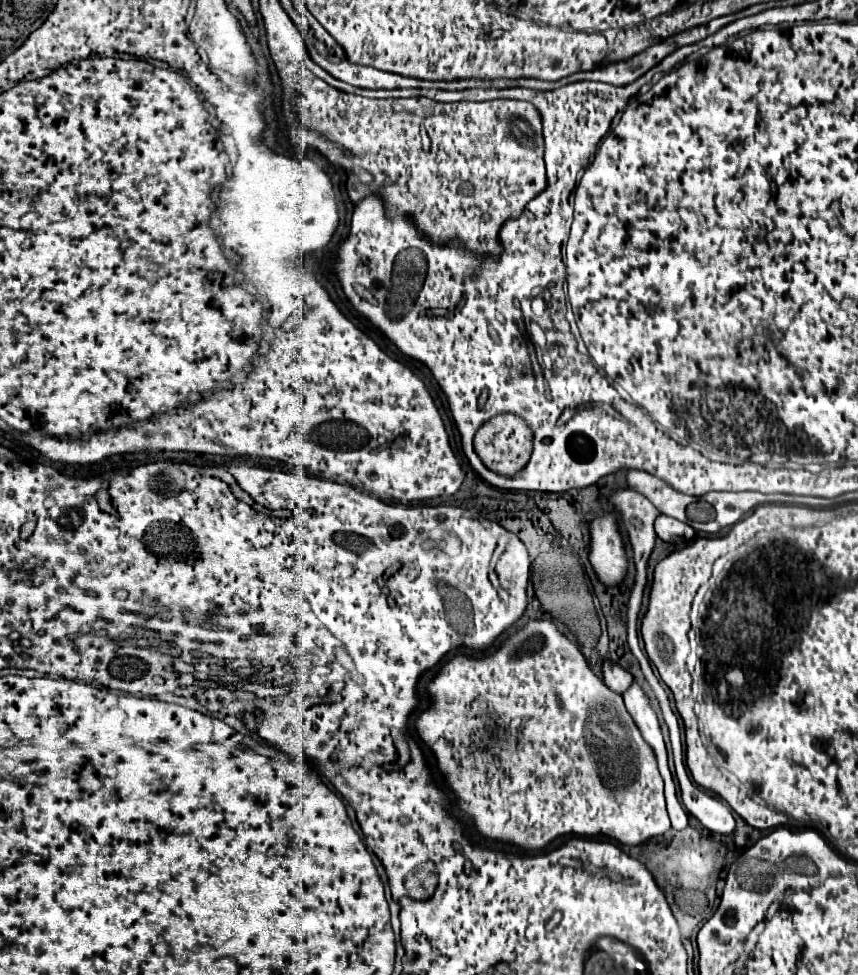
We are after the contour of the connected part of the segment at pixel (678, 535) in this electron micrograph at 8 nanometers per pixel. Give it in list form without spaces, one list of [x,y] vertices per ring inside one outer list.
[[[658,516],[654,522],[654,530],[658,534],[658,538],[662,538],[664,542],[674,542],[674,544],[682,544],[682,542],[690,542],[694,538],[694,528],[690,528],[688,524],[674,520],[670,516]]]

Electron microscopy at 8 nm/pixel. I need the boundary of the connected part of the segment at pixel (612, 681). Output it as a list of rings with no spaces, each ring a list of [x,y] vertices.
[[[606,658],[602,664],[602,676],[604,676],[604,682],[610,688],[614,688],[614,692],[618,694],[622,694],[634,680],[628,670],[624,670],[618,662],[612,662],[610,658]]]

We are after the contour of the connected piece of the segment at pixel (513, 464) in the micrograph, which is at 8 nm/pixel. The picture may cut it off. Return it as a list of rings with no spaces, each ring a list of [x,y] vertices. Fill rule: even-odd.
[[[496,416],[476,432],[474,450],[490,470],[510,476],[530,458],[530,430],[518,416]]]

